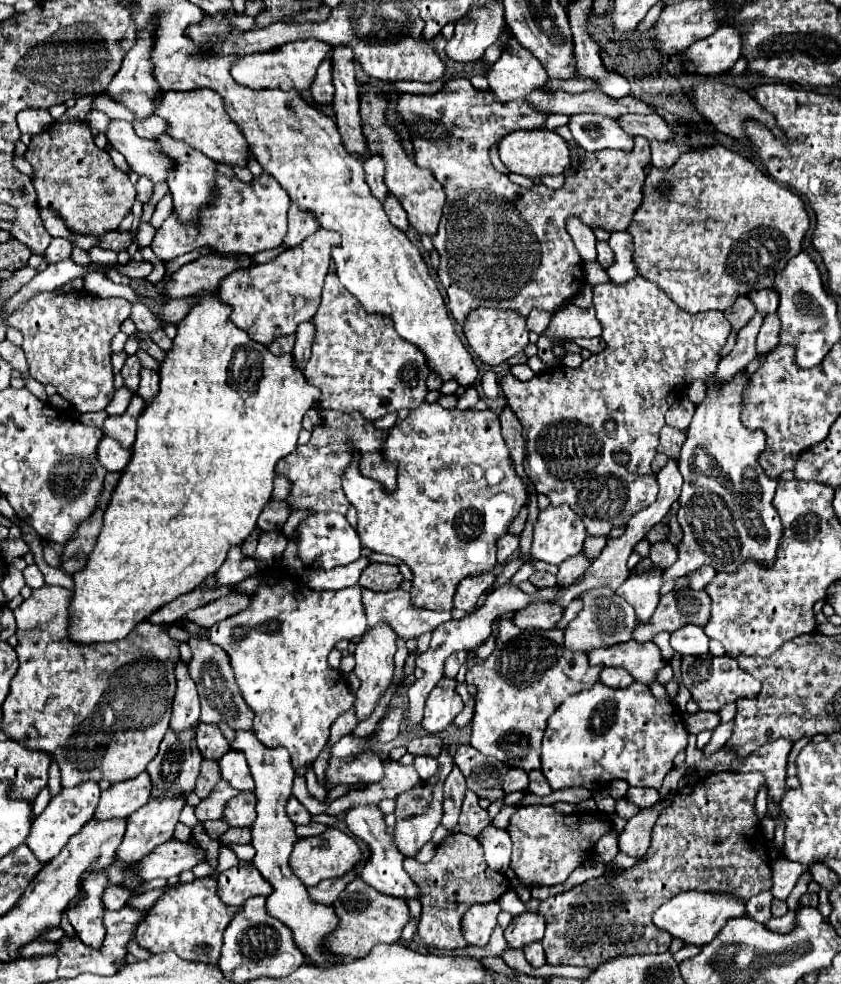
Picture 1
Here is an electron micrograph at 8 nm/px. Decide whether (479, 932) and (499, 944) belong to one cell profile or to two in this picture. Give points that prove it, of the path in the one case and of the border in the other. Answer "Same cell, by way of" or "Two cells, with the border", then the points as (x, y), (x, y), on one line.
Two cells, with the border (467, 946), (477, 948), (487, 947), (488, 943), (490, 942), (492, 933), (494, 932), (494, 929), (497, 926)

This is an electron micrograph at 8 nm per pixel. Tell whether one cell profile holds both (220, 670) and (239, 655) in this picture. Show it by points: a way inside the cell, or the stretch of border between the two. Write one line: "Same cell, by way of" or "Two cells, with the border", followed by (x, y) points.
Two cells, with the border (207, 628), (208, 639), (214, 645), (219, 645), (226, 651), (230, 665), (234, 670), (236, 683), (242, 692), (242, 697), (254, 710), (253, 732)

